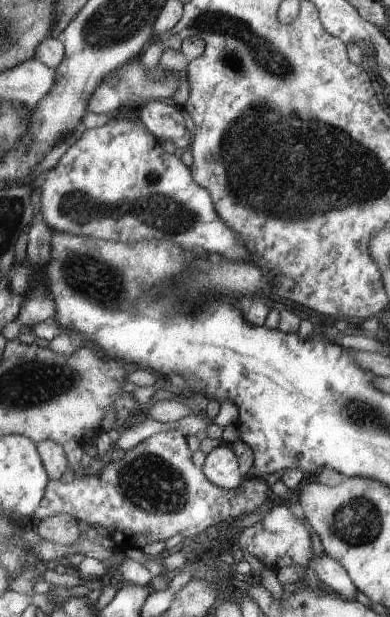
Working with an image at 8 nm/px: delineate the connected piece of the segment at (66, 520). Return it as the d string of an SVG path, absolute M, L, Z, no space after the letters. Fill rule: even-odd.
M52 515L35 523L36 533L46 541L65 546L75 545L80 536L80 527L74 516Z

